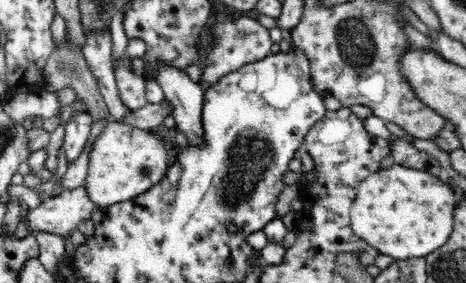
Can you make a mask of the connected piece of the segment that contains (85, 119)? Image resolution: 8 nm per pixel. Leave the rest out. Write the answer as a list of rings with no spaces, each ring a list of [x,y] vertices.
[[[76,111],[65,124],[62,156],[68,158],[70,163],[82,154],[92,124],[92,118],[86,111]]]

